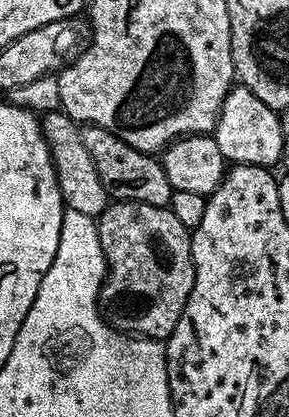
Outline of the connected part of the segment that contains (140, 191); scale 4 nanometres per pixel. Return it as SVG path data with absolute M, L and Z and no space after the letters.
M82 125L81 131L84 148L88 150L88 155L92 155L92 163L96 163L96 175L100 175L100 183L104 183L106 192L114 201L143 201L149 205L169 206L172 190L168 183L168 175L157 156L136 151L136 147L128 147L124 139L112 135L112 131L104 131L104 127Z

